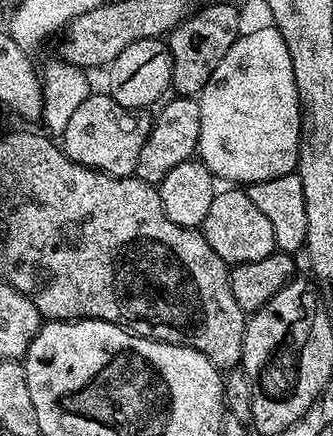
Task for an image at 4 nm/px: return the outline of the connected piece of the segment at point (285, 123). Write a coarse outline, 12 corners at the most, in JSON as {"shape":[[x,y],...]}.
{"shape":[[277,27],[237,37],[197,100],[218,181],[297,170],[301,103]]}

